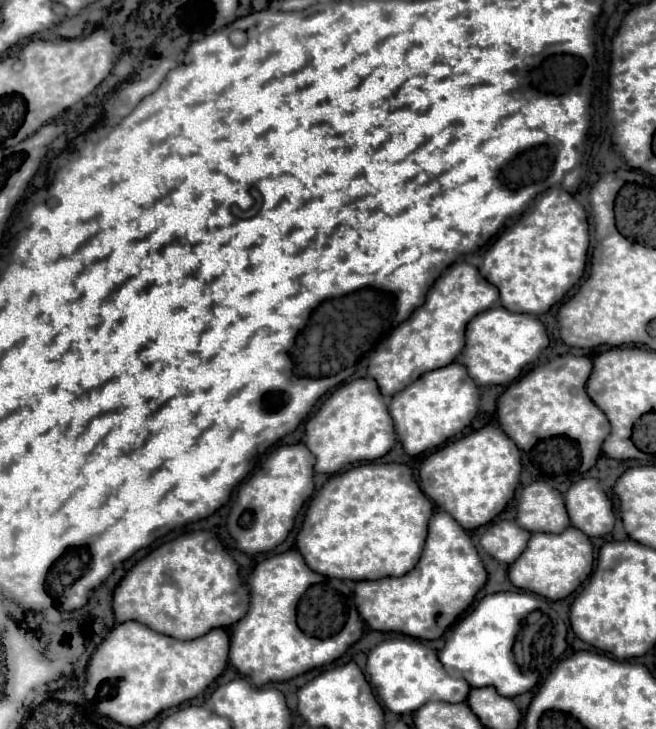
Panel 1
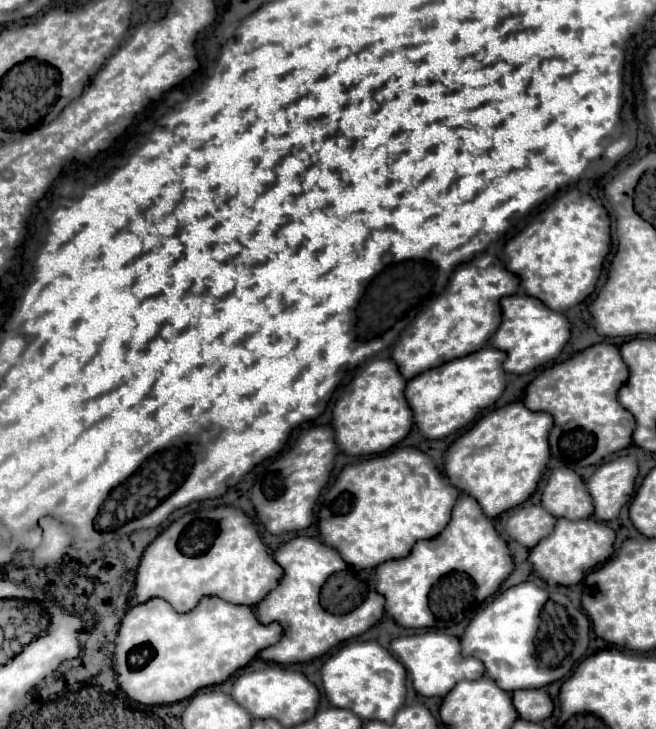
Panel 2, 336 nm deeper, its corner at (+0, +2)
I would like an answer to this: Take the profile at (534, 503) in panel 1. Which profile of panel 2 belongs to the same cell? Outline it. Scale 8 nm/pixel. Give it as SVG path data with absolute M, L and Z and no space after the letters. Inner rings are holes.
M557 468L551 472L545 490L543 506L557 518L581 520L593 516L593 500L581 476L571 468Z

